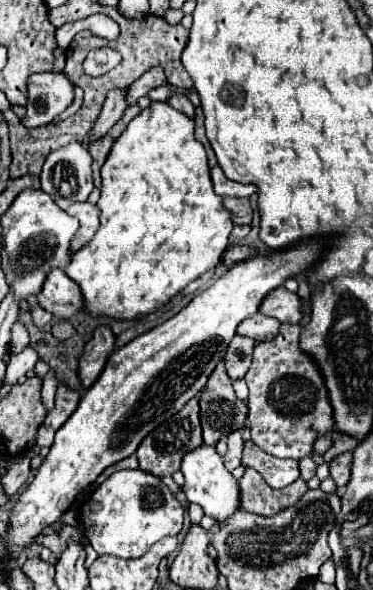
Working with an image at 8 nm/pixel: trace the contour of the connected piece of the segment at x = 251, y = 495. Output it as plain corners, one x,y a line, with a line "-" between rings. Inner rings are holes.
246,469
246,473
240,479
240,493
244,497
242,509
262,517
272,517
282,509
294,505
308,490
307,482
298,478
282,491
276,491
270,485
260,485
260,475
252,475
250,469

